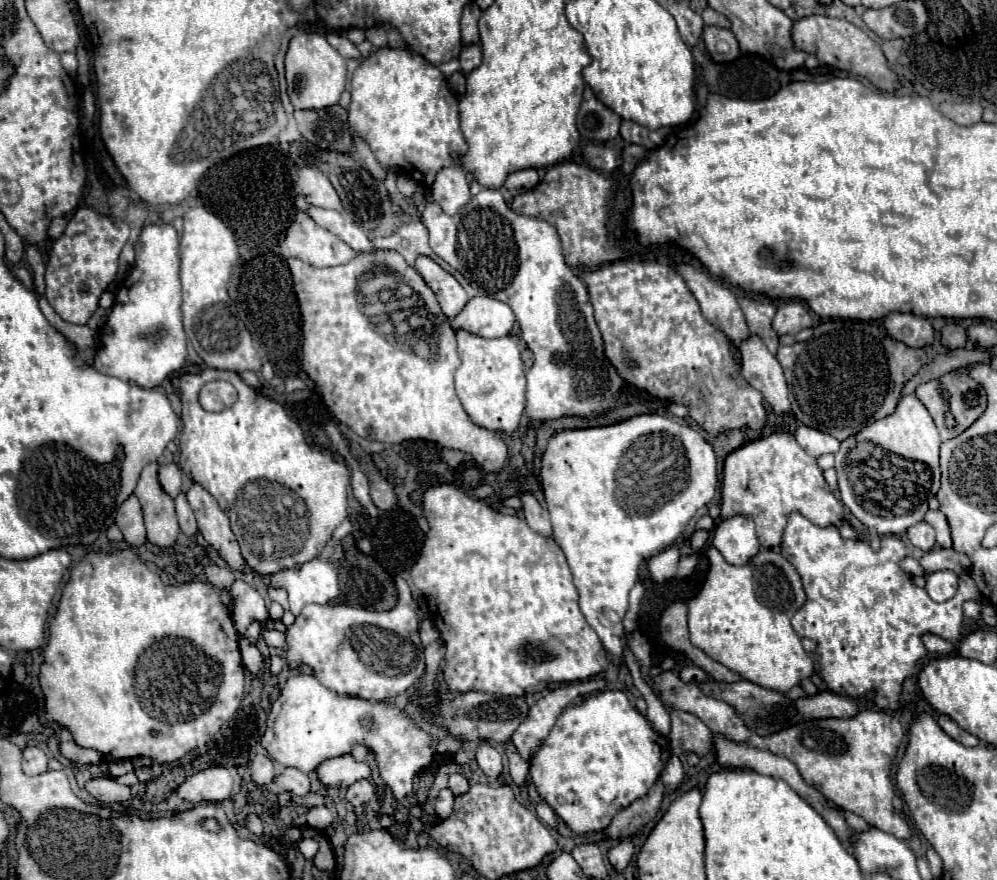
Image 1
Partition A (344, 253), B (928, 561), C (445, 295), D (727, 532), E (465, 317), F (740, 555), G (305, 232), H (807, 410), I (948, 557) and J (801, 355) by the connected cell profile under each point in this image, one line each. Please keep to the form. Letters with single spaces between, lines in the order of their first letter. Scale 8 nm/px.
A G
B I
C
D F
E
H J

